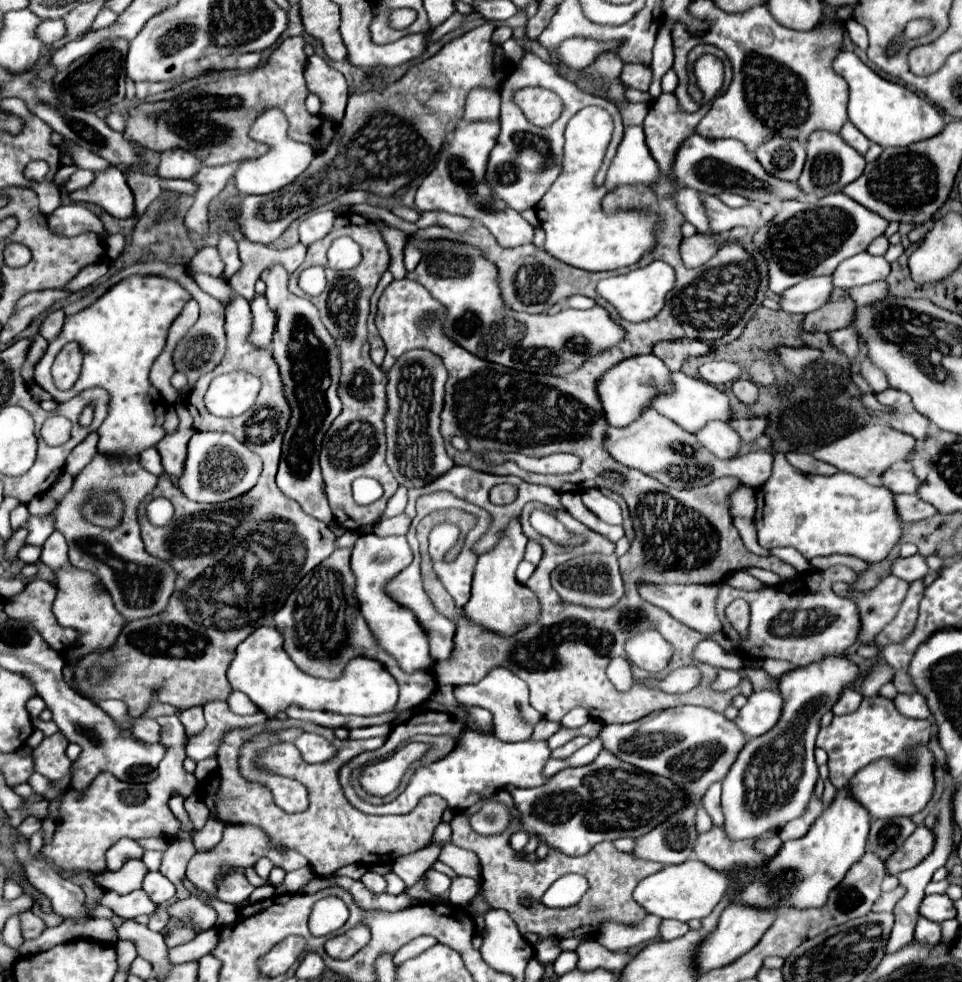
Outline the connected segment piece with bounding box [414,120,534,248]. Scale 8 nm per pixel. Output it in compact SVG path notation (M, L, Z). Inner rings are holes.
M460 122L456 130L446 140L442 152L438 154L438 162L434 170L424 176L422 184L416 190L416 210L430 212L430 210L444 210L450 214L472 218L484 224L500 246L514 248L532 242L532 226L522 218L520 212L512 212L498 196L492 196L488 184L484 184L484 172L488 166L490 150L496 144L500 134L500 126L496 122Z

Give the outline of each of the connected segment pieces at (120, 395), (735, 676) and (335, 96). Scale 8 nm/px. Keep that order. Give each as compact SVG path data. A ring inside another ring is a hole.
M132 276L116 284L102 298L98 298L90 308L68 316L60 336L50 342L46 354L36 364L34 380L46 392L52 394L56 402L66 402L78 396L82 390L92 386L102 386L112 394L110 416L98 428L98 452L112 460L130 460L142 450L156 446L164 432L166 418L166 400L150 384L148 374L154 360L160 356L166 334L174 318L180 314L184 304L190 300L190 294L174 280L160 276ZM68 342L80 342L84 352L84 366L74 388L62 392L52 382L52 362L60 348Z
M720 670L716 682L714 682L714 690L728 690L734 688L738 682L742 680L742 672L732 672L732 670Z
M314 54L308 58L306 66L306 88L320 98L322 118L340 124L348 100L348 86L344 76Z

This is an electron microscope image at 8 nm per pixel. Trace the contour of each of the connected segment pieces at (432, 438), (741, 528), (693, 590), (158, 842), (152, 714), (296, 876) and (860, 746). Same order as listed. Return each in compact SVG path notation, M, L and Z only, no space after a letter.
M410 350L388 372L386 400L388 410L384 416L388 440L388 466L406 488L418 488L432 482L442 472L450 470L450 456L444 450L444 440L438 432L440 410L444 404L444 384L448 372L444 362L428 350Z
M737 517L733 520L733 524L738 530L744 545L750 552L759 556L770 554L768 550L762 548L758 543L754 518Z
M640 584L638 586L640 596L648 600L650 604L666 610L670 616L674 616L678 622L686 624L688 628L712 634L722 628L718 612L716 612L716 596L720 594L720 584L708 584L708 586L654 586L654 584Z
M147 838L147 839L139 839L137 841L144 850L158 850L158 851L166 851L172 841L167 841L161 838Z
M152 702L154 706L144 714L148 718L158 718L160 714L180 714L182 710L180 708L172 708L170 704L162 704L162 702Z
M302 868L302 870L290 872L290 874L286 874L282 884L274 886L274 890L276 890L276 894L294 894L294 892L298 892L304 886L304 882L308 878L314 878L314 872L310 868Z
M874 696L874 698L864 698L858 710L844 716L834 716L830 726L820 726L816 746L828 752L830 782L838 790L842 790L846 782L852 778L852 774L856 774L860 768L868 766L874 760L892 758L900 766L910 766L912 762L910 750L914 746L928 744L931 734L930 720L906 718L898 712L892 700Z

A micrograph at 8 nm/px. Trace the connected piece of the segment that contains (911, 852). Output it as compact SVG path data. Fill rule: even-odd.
M918 826L902 844L902 848L898 848L892 854L892 858L888 858L886 872L898 874L902 870L908 870L920 864L932 850L934 850L934 830L926 826Z

